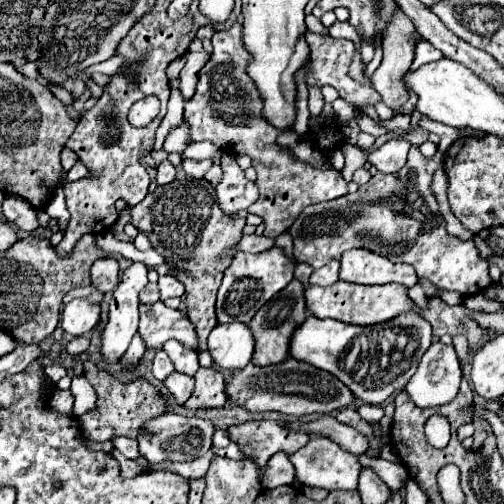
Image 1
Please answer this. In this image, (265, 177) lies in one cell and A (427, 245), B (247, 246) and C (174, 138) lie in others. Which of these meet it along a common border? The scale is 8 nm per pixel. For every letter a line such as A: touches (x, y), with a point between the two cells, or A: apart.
A: touches (316, 204)
B: touches (268, 236)
C: touches (189, 128)

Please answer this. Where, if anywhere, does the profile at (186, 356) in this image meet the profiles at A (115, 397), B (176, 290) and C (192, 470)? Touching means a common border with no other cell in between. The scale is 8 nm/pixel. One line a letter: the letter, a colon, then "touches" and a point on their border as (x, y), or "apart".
A: apart
B: apart
C: apart

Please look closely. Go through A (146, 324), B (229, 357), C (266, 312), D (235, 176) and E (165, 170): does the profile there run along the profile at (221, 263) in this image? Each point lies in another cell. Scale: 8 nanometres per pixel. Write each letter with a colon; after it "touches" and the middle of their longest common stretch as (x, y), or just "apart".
A: touches (194, 329)
B: touches (209, 335)
C: apart
D: touches (218, 202)
E: touches (167, 183)

